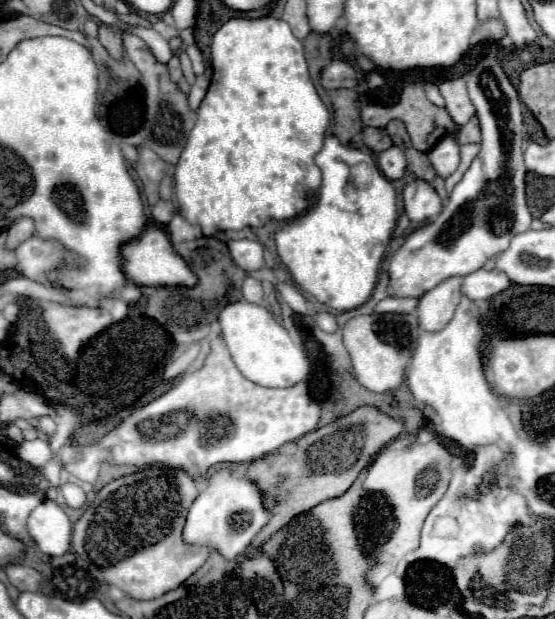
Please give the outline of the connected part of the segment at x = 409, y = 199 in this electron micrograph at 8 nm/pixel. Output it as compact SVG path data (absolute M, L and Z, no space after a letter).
M412 179L404 187L404 209L410 221L414 223L424 223L426 219L438 215L442 209L442 199L434 191L434 187L428 181L422 179Z

